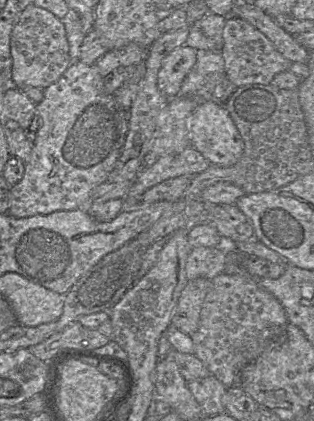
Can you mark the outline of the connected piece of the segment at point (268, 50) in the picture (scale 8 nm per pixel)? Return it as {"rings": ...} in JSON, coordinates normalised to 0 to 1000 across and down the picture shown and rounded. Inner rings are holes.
{"rings":[[[748,38],[720,40],[701,124],[713,143],[713,173],[755,209],[793,200],[860,200],[879,176],[917,166],[930,150],[828,71]]]}

